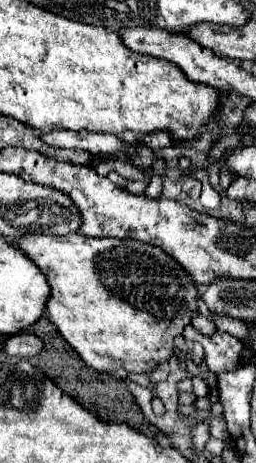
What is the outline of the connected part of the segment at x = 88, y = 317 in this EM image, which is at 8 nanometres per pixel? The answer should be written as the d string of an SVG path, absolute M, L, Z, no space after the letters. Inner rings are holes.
M75 232L67 236L31 234L29 238L19 240L19 248L35 260L51 282L51 298L45 308L47 318L83 358L83 362L99 372L115 372L123 368L127 372L147 374L155 370L159 362L167 362L175 354L173 340L181 336L185 326L191 324L191 318L199 314L195 282L191 282L191 276L179 262L175 262L173 256L165 254L157 246L139 240L87 238Z

